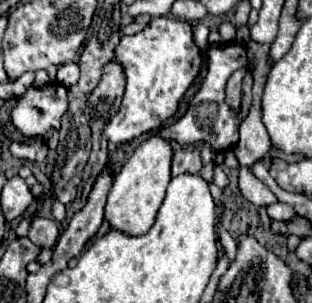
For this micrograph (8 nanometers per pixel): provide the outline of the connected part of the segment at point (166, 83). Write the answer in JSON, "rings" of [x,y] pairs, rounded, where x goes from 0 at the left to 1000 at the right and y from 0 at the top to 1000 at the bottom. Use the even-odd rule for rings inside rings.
{"rings":[[[535,53],[490,59],[471,92],[433,119],[394,119],[375,158],[375,205],[394,218],[401,304],[381,370],[337,422],[337,449],[394,475],[478,429],[510,422],[535,389],[567,370],[574,330],[631,257],[644,231],[644,172],[619,139],[612,79]]]}

